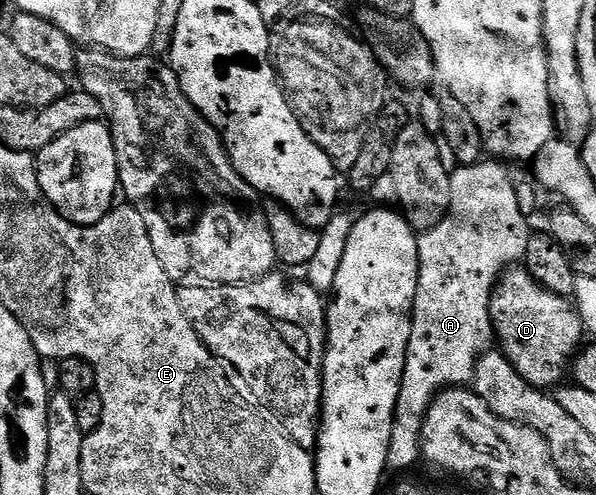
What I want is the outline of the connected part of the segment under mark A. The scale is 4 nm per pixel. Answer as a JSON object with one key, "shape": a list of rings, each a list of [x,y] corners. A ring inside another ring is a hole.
{"shape":[[[480,161],[464,167],[456,166],[451,171],[451,204],[447,210],[447,216],[435,227],[431,227],[418,236],[419,241],[419,280],[417,281],[417,297],[415,298],[415,308],[411,311],[411,336],[409,337],[409,349],[407,350],[407,360],[405,361],[405,373],[401,381],[401,393],[397,397],[395,406],[395,420],[393,421],[393,433],[389,441],[389,457],[387,466],[392,472],[403,471],[406,467],[411,467],[415,462],[420,462],[421,448],[423,445],[423,422],[427,416],[427,410],[431,408],[431,403],[435,396],[441,391],[448,389],[463,389],[475,378],[475,367],[479,363],[479,358],[487,351],[492,350],[495,339],[495,326],[491,324],[491,295],[495,291],[495,286],[499,284],[499,278],[504,271],[516,266],[526,256],[527,246],[533,234],[529,219],[521,213],[518,205],[518,189],[516,180],[511,180],[511,175],[506,171],[504,164],[499,161],[487,163]]]}

